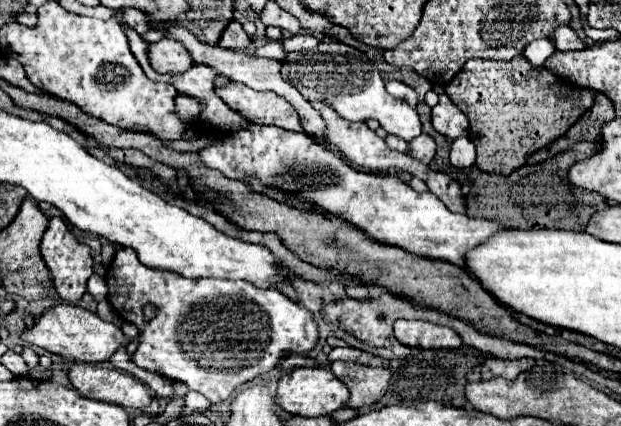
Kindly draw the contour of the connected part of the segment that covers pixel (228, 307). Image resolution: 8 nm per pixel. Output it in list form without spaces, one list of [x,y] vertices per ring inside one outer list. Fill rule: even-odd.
[[[130,247],[116,251],[106,283],[110,305],[142,331],[132,361],[146,371],[186,383],[210,403],[228,399],[236,387],[270,371],[290,351],[310,353],[320,341],[314,315],[278,289],[260,289],[250,281],[188,279],[174,271],[152,269],[142,265]],[[146,305],[156,309],[150,321],[144,319]]]

